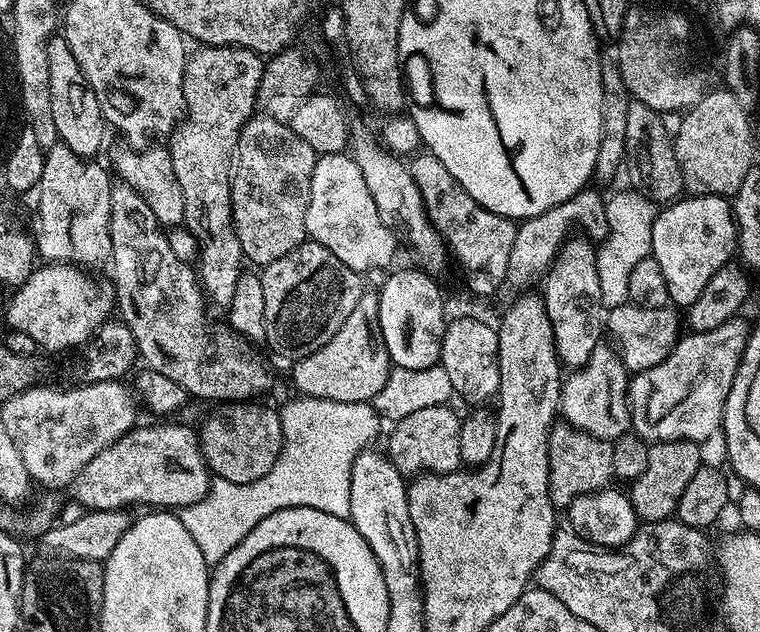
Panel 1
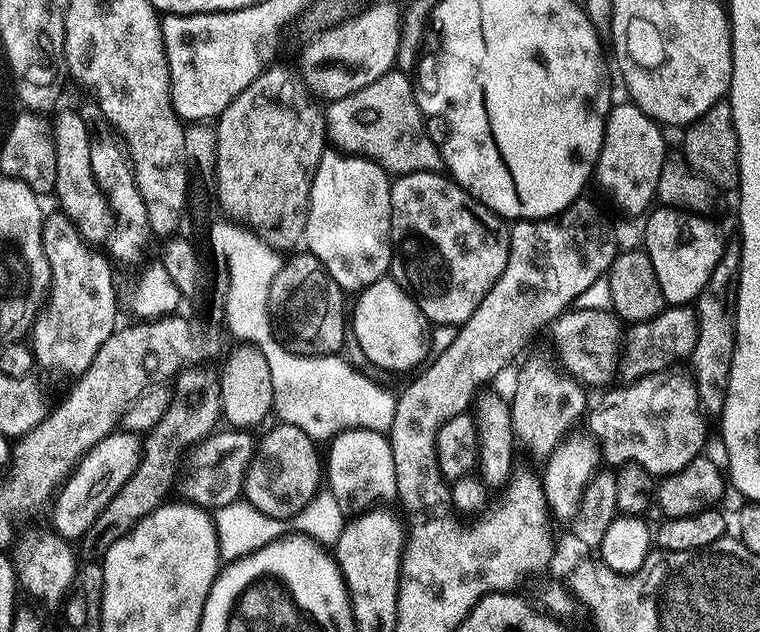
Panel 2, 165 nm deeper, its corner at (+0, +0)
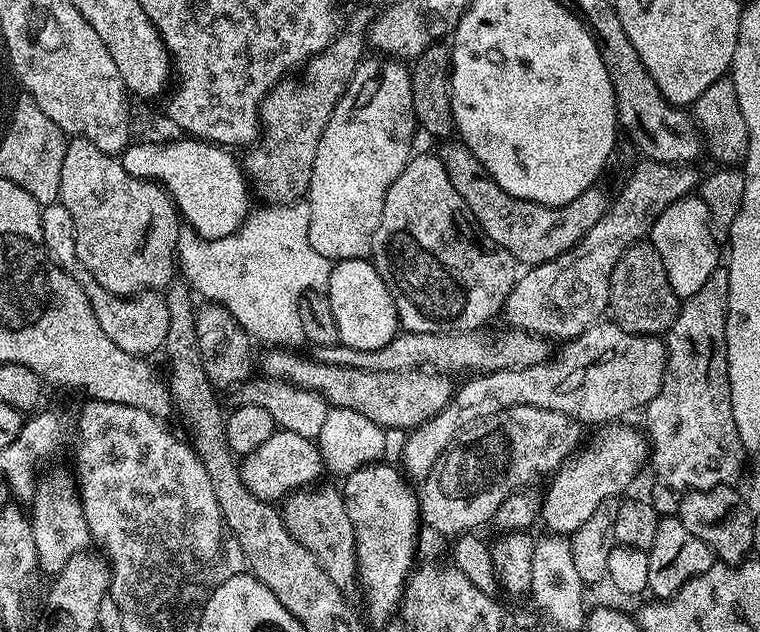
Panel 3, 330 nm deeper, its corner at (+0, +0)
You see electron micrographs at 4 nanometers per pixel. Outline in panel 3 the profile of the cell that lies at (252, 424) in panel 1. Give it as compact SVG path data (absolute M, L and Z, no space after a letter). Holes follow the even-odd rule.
M309 486L298 492L289 492L282 501L282 515L286 530L326 570L330 582L342 590L348 590L351 584L358 580L356 571L356 535L354 526L350 522L350 514L346 514L344 497L341 489L320 488L321 486ZM284 507L284 508L283 508Z

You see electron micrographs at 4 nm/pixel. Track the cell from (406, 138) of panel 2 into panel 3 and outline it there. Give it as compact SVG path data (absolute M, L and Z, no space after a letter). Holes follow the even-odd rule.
M444 142L438 149L438 155L446 166L446 174L450 174L450 182L470 206L474 218L482 226L482 230L502 250L510 250L512 257L524 266L545 264L548 260L559 260L565 253L573 251L584 239L584 235L607 214L610 207L610 196L600 186L589 186L578 198L560 208L551 208L533 200L514 198L514 194L506 194L498 182L478 162L478 158L463 142Z

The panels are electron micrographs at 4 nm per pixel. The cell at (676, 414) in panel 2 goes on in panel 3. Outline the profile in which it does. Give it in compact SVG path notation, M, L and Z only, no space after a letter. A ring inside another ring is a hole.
M612 422L607 426L601 427L600 432L592 440L592 445L581 447L565 464L560 467L550 480L552 485L545 491L542 496L542 524L548 527L547 531L552 534L571 534L577 532L582 526L582 522L586 522L586 518L590 518L590 514L594 514L594 510L598 510L598 506L607 500L617 499L632 484L632 479L640 472L640 467L645 467L646 461L650 456L650 445L646 439L645 433L640 432L630 425L624 424L628 422Z

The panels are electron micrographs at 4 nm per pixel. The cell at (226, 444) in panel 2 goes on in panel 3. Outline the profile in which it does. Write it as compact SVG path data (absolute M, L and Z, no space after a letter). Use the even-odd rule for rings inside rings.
M277 430L270 438L266 438L266 442L262 442L262 446L258 446L258 450L243 457L239 461L238 469L240 478L246 490L250 490L250 494L260 500L280 502L289 492L298 492L315 485L319 481L316 479L326 472L326 461L315 439Z

